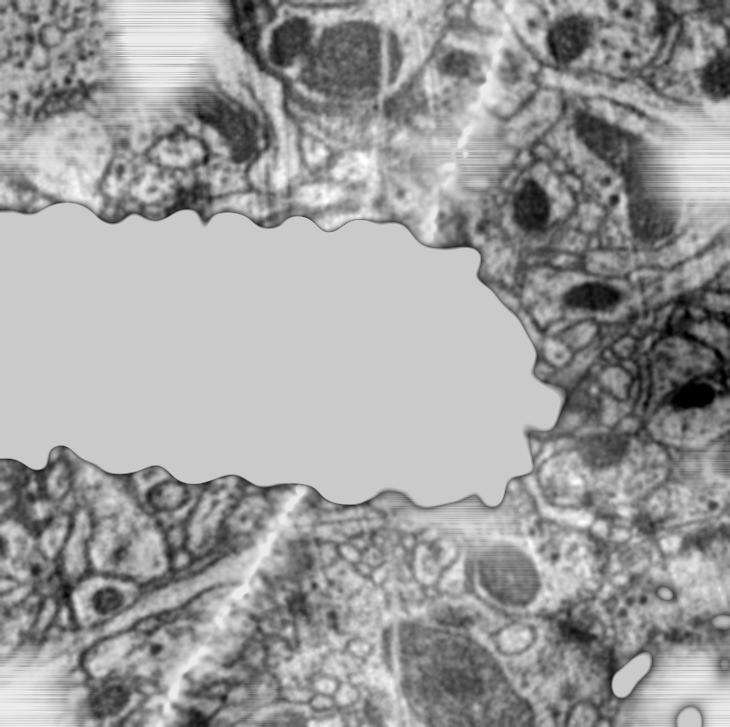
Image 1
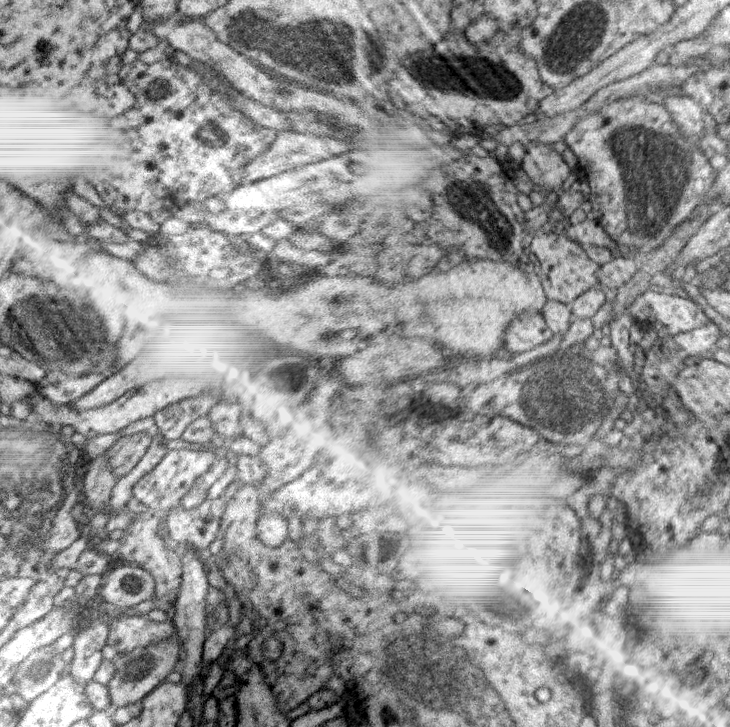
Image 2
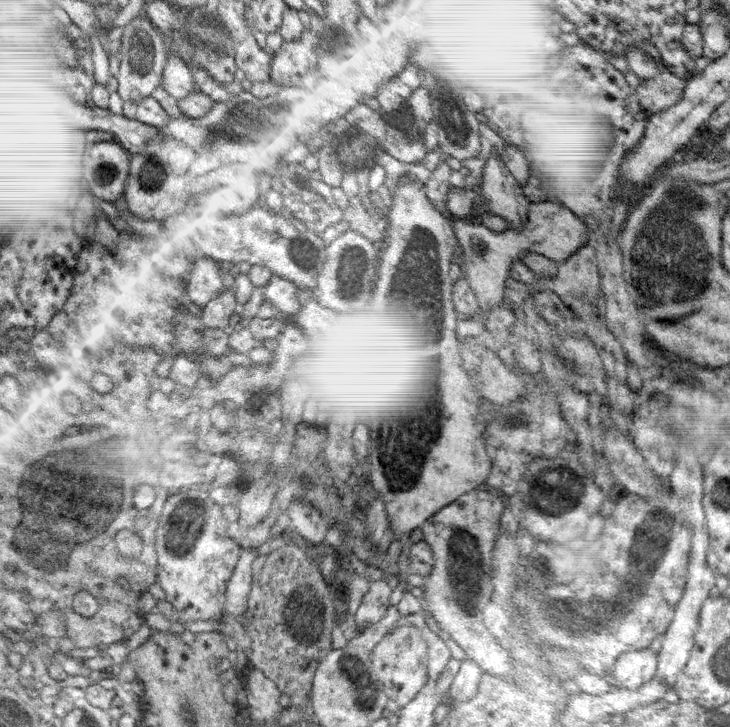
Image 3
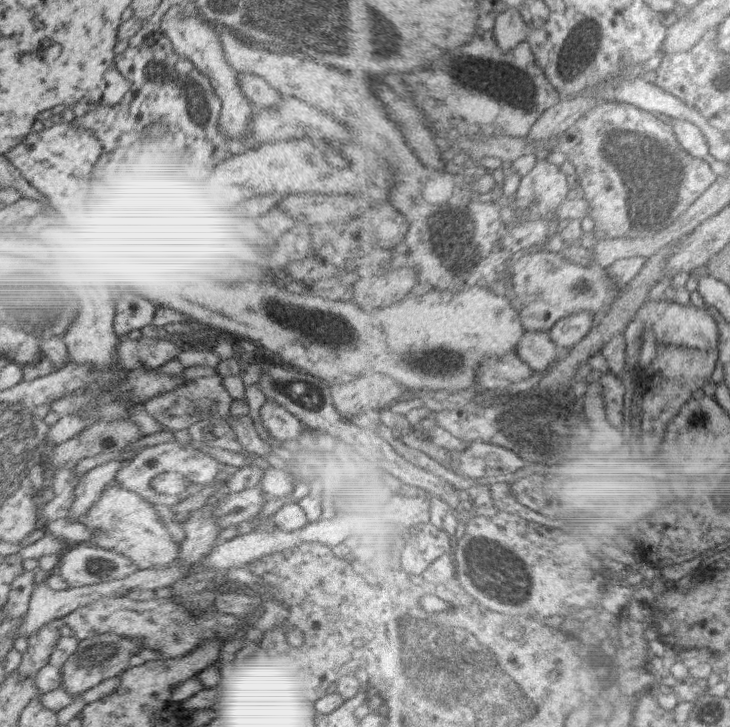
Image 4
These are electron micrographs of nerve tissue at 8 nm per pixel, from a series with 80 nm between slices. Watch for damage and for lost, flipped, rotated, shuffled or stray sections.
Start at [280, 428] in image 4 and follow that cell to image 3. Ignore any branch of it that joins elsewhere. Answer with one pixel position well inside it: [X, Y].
[289, 297]

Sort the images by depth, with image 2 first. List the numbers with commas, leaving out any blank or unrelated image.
2, 4, 1, 3

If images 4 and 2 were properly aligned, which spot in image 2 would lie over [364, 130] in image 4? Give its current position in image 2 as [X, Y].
[374, 141]

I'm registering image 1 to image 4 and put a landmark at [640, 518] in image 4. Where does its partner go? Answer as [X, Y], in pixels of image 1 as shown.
[639, 489]

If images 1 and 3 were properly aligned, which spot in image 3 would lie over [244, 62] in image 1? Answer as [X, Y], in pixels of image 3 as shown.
[654, 162]

